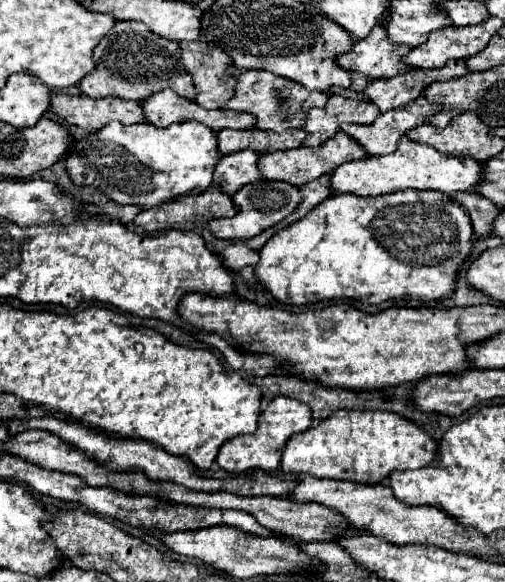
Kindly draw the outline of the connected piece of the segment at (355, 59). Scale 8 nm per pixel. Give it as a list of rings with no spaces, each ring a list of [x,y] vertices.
[[[374,26],[366,38],[354,40],[350,52],[338,54],[336,62],[344,70],[362,72],[368,78],[392,78],[410,68],[400,60],[408,50],[410,48],[404,44],[390,44],[386,40],[386,30]]]

